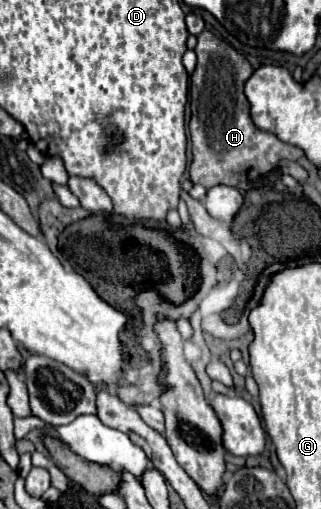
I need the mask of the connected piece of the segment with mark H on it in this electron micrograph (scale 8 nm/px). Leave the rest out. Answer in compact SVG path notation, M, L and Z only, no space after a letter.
M208 30L198 36L198 46L194 52L198 56L198 62L194 72L190 74L192 118L188 124L192 140L190 180L194 184L202 184L206 188L218 184L236 186L244 180L244 174L252 182L258 176L274 170L282 158L298 160L300 156L304 156L302 148L282 142L272 132L264 132L252 124L248 100L244 96L244 84L248 76L252 76L254 68L242 54L238 54L232 46L228 46Z

